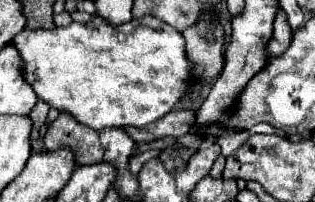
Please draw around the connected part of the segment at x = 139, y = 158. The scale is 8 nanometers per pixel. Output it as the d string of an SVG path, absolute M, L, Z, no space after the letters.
M149 150L143 153L137 153L133 155L130 160L130 171L133 175L138 175L139 171L141 170L142 166L148 161L153 158L157 158L160 154L160 150Z

